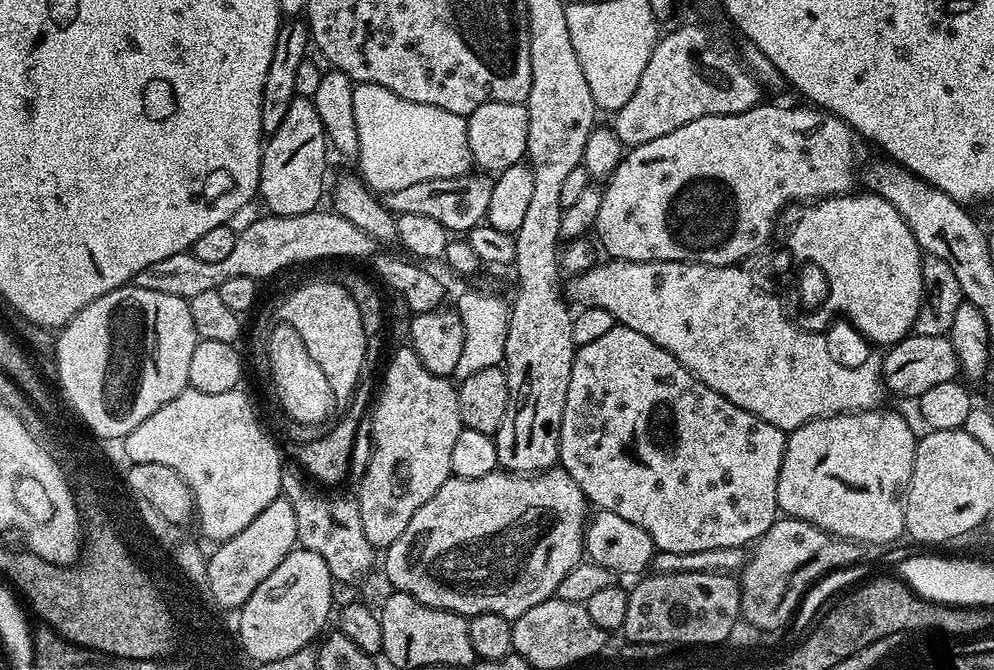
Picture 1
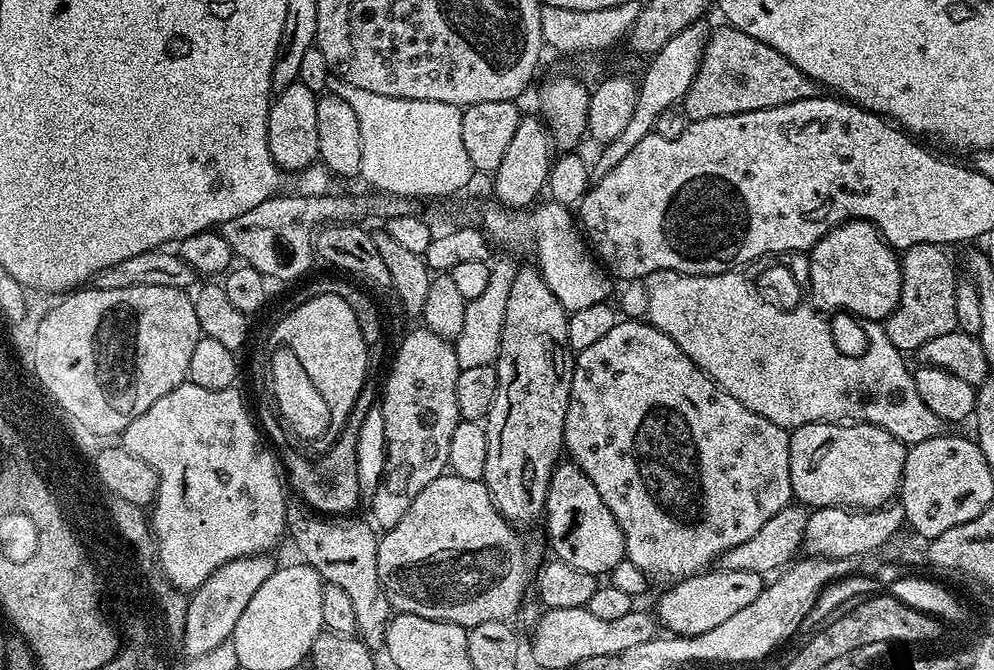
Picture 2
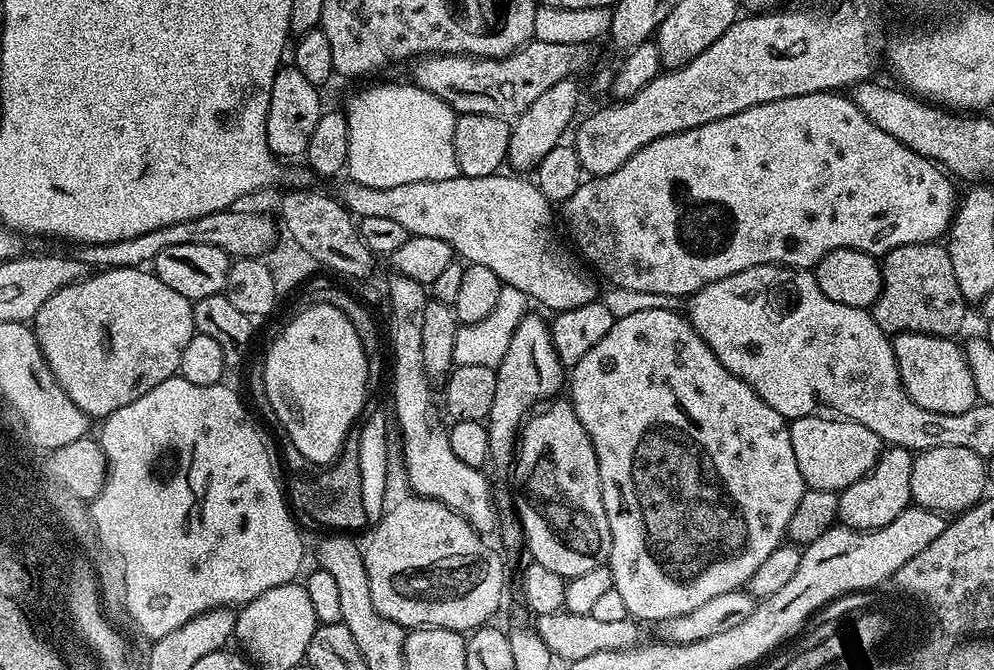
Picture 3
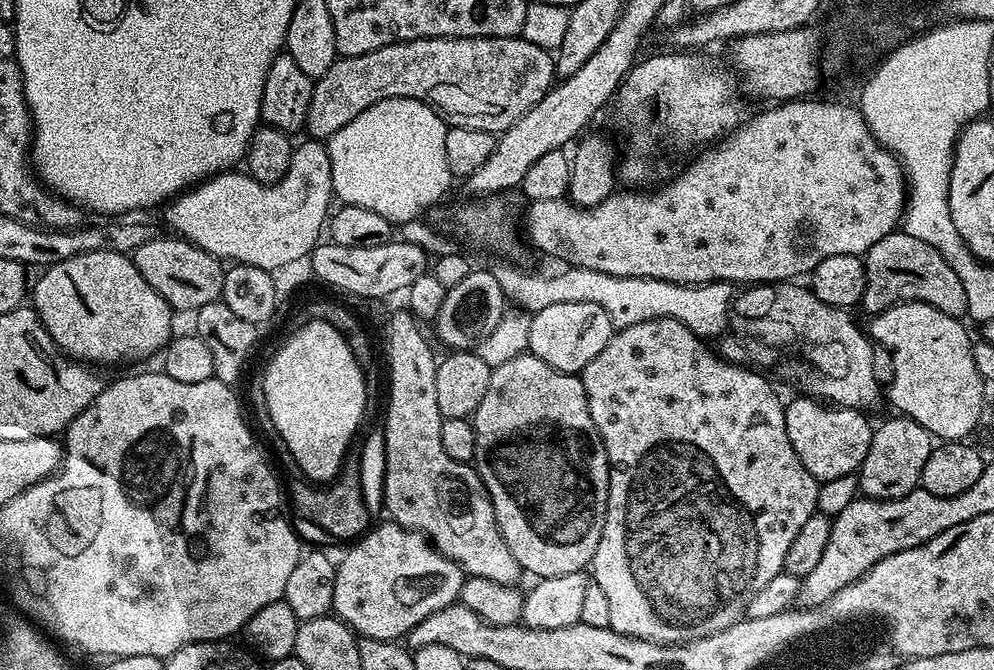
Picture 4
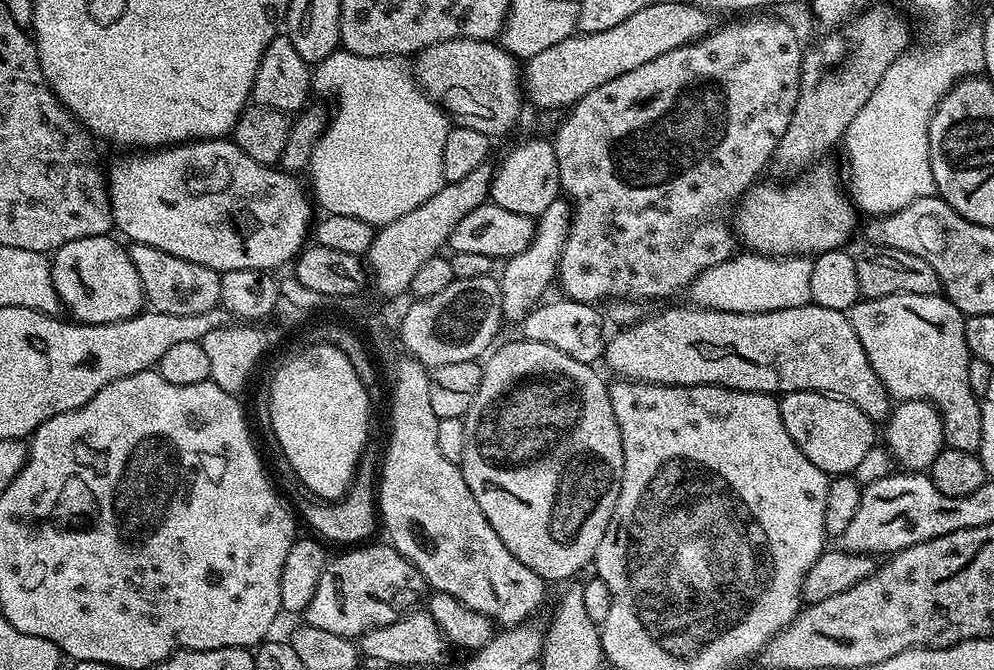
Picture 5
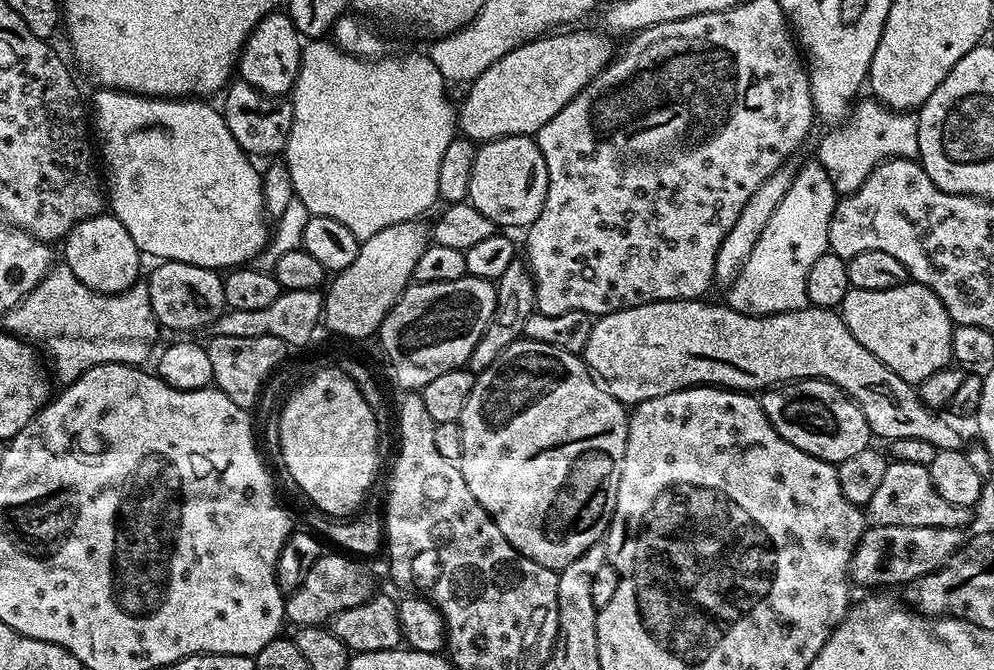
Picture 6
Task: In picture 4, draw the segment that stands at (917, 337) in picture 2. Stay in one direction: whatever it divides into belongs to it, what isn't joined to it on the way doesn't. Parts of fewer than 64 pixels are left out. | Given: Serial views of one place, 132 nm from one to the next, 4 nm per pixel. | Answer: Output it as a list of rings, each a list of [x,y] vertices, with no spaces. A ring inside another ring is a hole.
[[[902,230],[886,234],[886,238],[878,238],[874,246],[864,253],[864,269],[866,270],[866,290],[859,302],[861,309],[868,311],[869,317],[890,310],[899,304],[918,302],[926,306],[934,306],[934,310],[942,310],[942,314],[960,318],[968,311],[966,306],[966,290],[954,269],[922,238],[913,238]]]

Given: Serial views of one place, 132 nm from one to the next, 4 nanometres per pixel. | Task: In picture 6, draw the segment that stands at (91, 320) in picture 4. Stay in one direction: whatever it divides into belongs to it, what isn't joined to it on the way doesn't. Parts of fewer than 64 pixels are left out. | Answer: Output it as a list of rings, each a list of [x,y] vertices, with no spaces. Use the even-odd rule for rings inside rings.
[[[101,214],[78,222],[72,227],[63,241],[63,263],[90,290],[115,294],[125,292],[131,284],[137,283],[140,276],[140,247],[130,238],[130,233],[118,218],[111,214]]]

